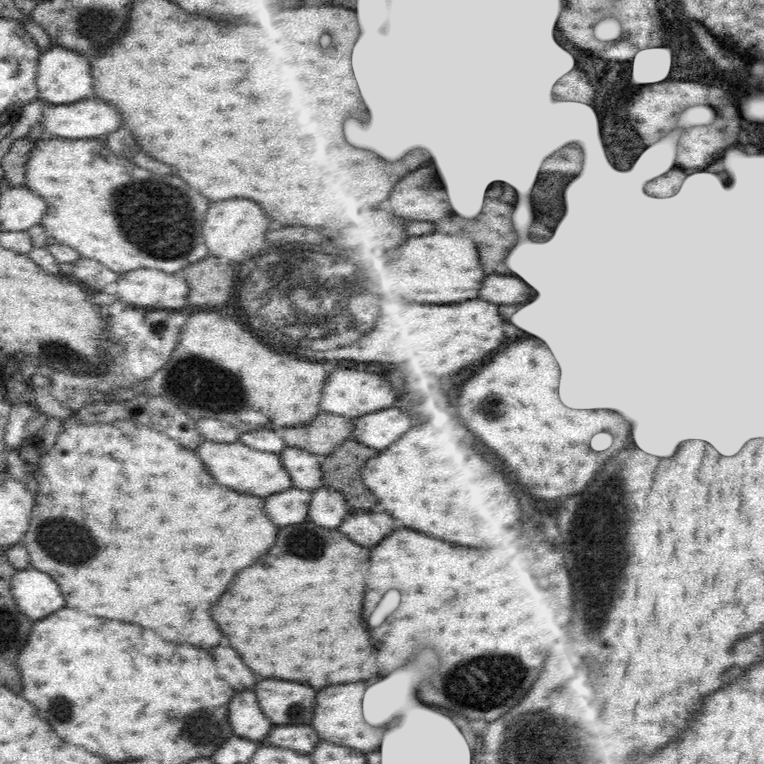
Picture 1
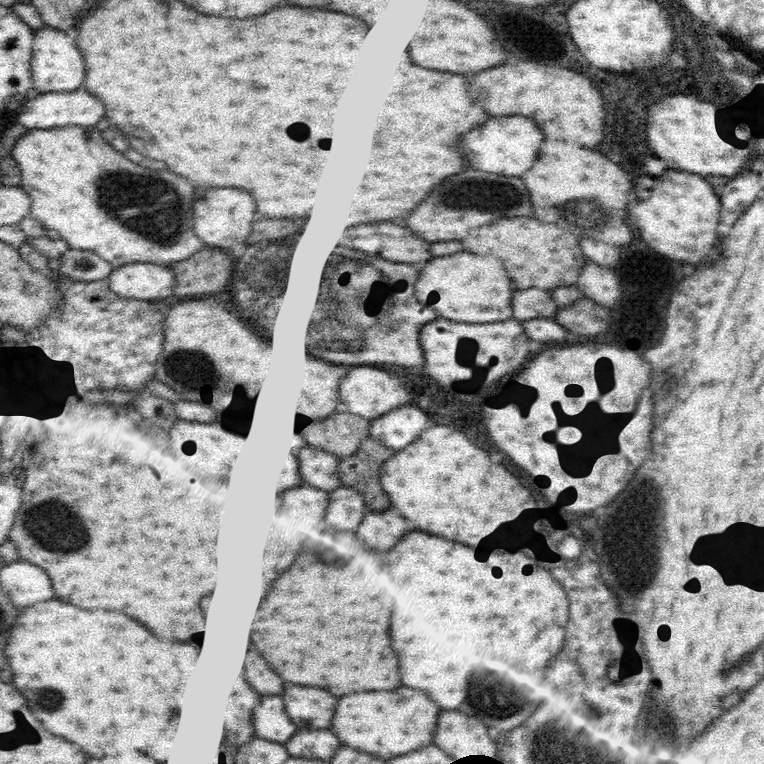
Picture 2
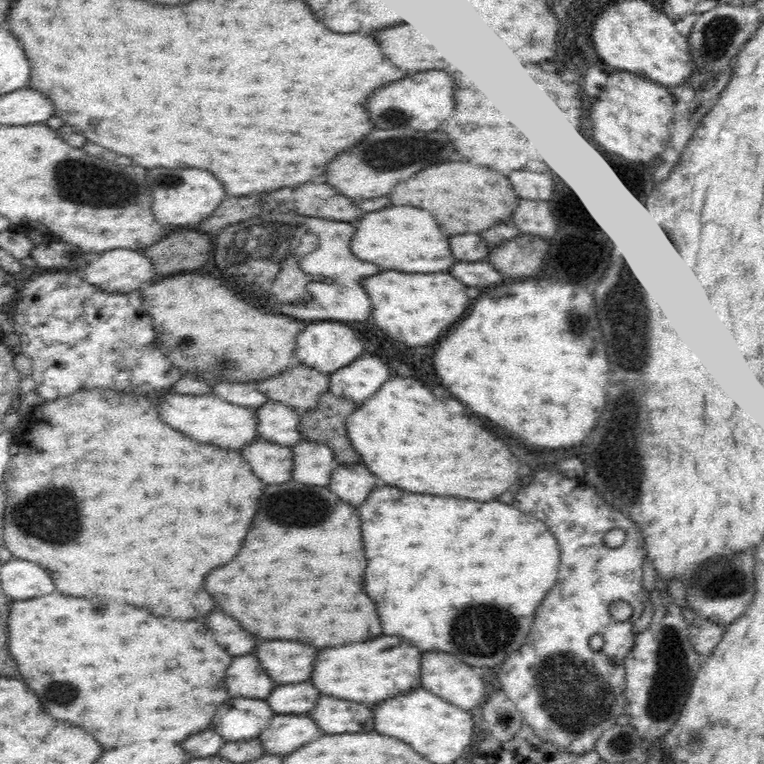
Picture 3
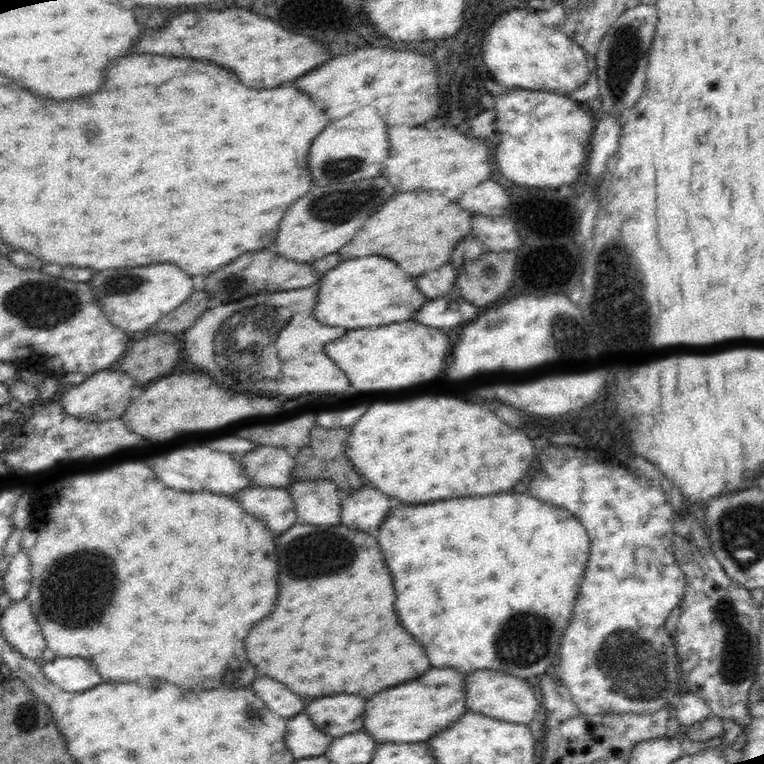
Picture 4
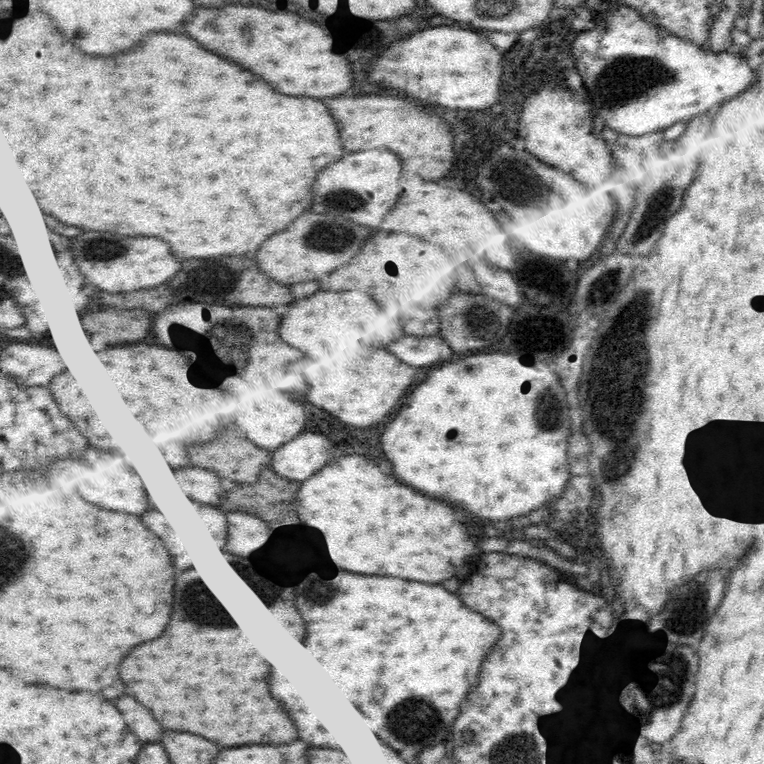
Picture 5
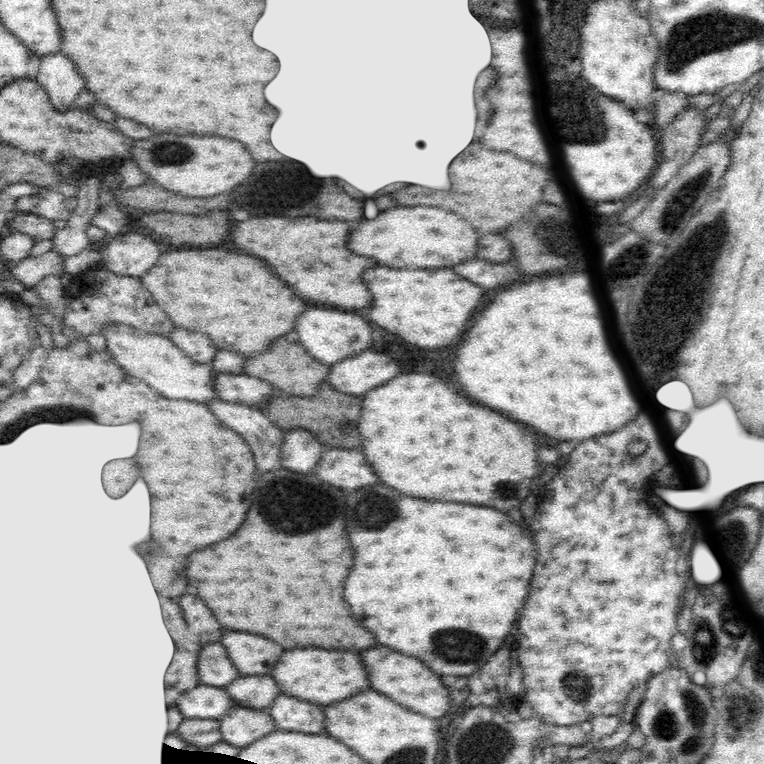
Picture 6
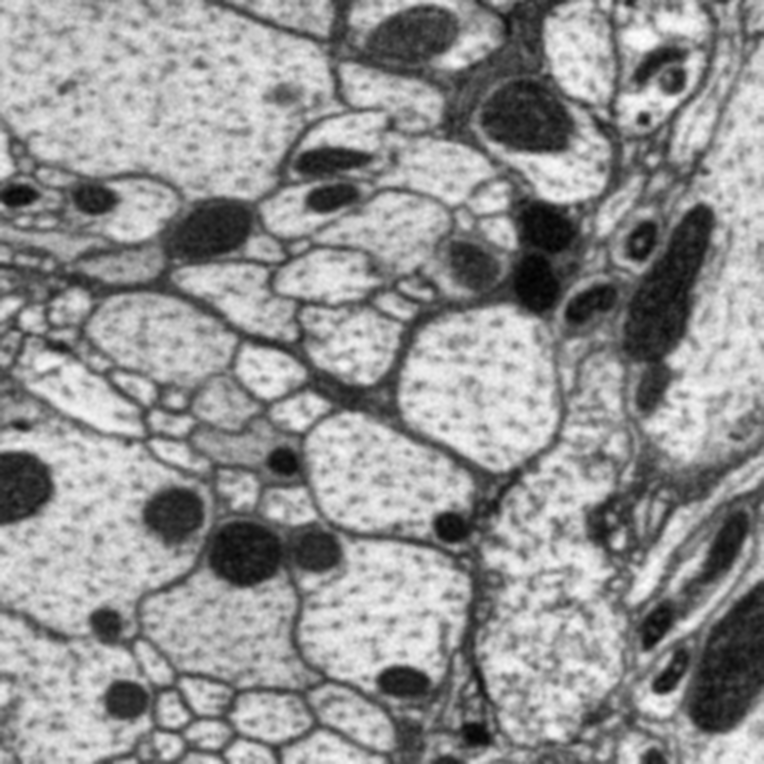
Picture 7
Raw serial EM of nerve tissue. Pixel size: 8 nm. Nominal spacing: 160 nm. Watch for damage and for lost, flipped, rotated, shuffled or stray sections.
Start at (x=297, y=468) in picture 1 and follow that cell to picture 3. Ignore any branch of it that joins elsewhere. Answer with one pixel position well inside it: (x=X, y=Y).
(x=276, y=423)

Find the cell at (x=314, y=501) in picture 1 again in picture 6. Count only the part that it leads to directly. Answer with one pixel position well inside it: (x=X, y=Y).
(x=299, y=451)

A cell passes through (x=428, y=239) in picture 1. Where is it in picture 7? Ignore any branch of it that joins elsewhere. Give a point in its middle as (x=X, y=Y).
(x=323, y=276)

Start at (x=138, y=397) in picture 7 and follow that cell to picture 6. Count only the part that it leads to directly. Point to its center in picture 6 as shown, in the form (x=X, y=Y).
(x=197, y=347)

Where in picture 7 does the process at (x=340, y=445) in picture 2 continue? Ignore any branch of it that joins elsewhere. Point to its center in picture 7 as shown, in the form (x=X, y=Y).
(x=220, y=398)

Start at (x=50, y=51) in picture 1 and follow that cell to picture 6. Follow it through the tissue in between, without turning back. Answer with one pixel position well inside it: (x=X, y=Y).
(x=23, y=8)

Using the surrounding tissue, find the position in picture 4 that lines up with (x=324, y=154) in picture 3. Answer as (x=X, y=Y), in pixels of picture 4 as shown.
(x=291, y=214)

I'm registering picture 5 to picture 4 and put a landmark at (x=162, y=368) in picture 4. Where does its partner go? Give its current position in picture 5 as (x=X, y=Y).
(x=139, y=337)

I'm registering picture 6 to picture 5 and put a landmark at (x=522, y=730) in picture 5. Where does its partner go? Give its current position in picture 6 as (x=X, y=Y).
(x=587, y=659)

